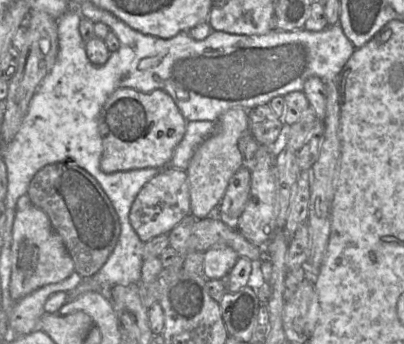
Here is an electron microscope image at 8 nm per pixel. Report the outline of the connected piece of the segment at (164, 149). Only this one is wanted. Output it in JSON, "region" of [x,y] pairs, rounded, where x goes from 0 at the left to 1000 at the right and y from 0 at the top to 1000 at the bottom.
{"region":[[[290,259],[255,305],[243,372],[255,422],[248,491],[257,503],[351,488],[413,488],[460,381],[453,340],[426,282],[399,259],[369,270]]]}

